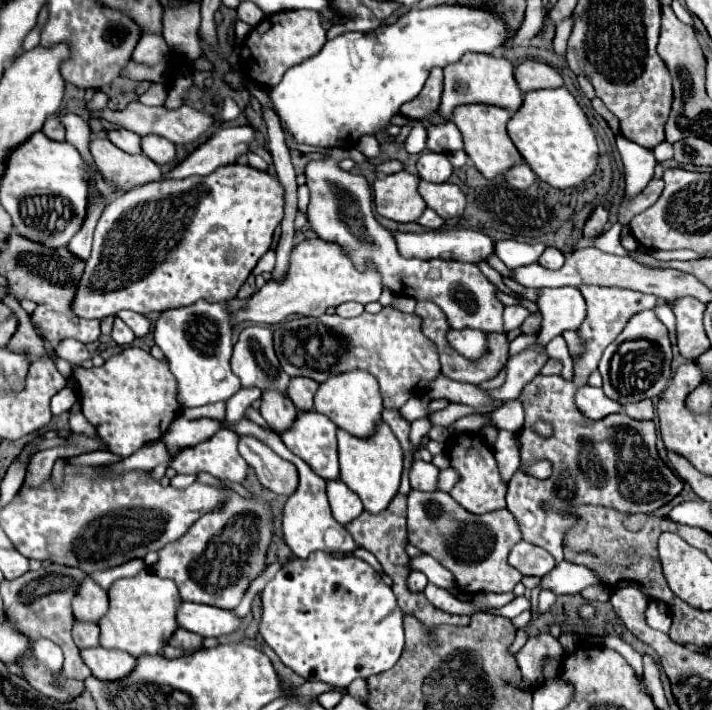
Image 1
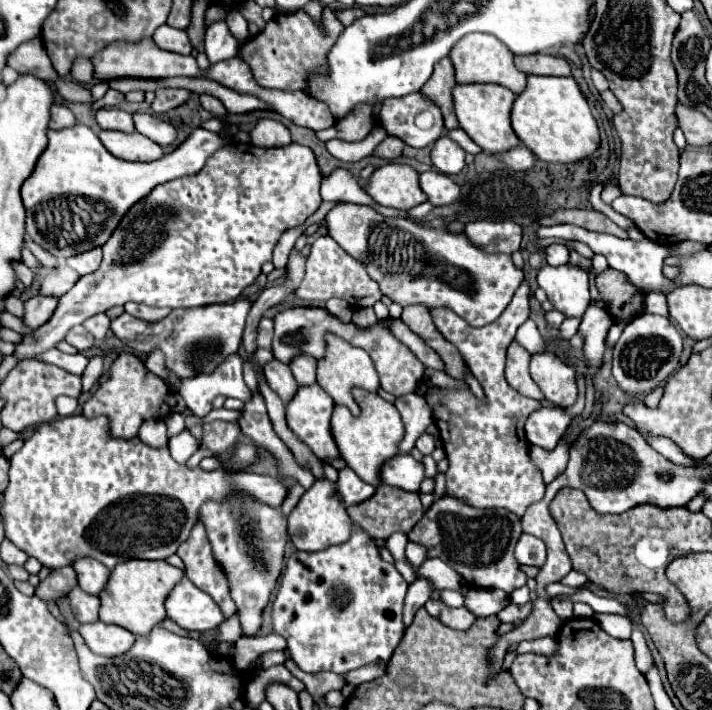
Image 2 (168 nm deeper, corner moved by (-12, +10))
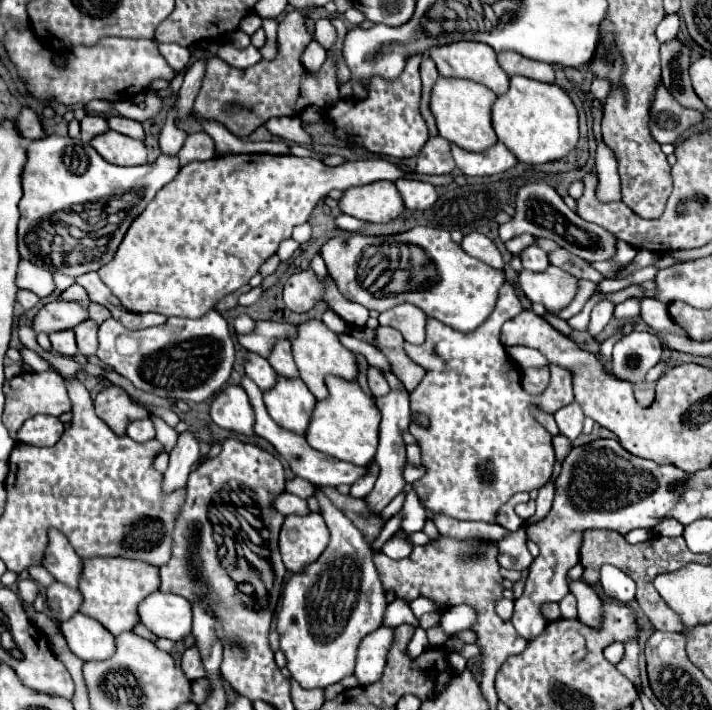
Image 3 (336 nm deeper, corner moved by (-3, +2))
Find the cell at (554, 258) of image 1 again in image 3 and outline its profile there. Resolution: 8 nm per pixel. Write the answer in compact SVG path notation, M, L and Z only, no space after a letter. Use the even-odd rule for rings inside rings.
M529 245L527 249L523 249L519 253L519 257L521 257L521 265L529 271L545 271L549 267L547 253L543 249L539 249L537 245Z

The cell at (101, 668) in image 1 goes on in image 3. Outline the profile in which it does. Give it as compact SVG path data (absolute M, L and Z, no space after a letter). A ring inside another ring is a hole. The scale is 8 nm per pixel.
M77 613L75 617L61 623L61 633L69 649L83 661L109 659L115 651L113 635L95 619Z

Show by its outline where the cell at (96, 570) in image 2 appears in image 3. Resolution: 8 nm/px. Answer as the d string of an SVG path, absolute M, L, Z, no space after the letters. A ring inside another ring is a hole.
M51 529L47 537L49 537L49 545L41 561L43 567L55 577L55 581L77 589L79 575L83 569L81 557L75 553L75 549L71 549L67 537L63 537L63 533L59 533L57 529Z

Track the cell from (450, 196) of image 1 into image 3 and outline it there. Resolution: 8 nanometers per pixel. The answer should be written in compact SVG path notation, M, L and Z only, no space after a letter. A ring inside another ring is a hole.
M399 179L397 191L403 199L403 205L407 209L429 209L437 201L435 187L425 181L411 181L411 179Z

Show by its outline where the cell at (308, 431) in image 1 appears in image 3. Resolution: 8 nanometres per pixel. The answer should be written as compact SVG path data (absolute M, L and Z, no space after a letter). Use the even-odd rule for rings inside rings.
M277 377L277 385L273 385L269 391L263 391L263 401L277 425L283 425L285 429L301 435L305 433L311 411L317 403L299 377L295 381Z

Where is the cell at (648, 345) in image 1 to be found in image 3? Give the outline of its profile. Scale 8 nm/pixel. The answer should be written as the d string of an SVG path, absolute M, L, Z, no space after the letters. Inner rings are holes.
M633 331L613 347L613 373L619 379L641 385L645 373L659 363L661 353L663 347L657 337Z

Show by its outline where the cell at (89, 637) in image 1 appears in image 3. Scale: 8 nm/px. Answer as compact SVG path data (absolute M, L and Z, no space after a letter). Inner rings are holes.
M57 581L51 583L51 587L47 587L45 595L47 595L47 607L51 617L59 621L67 621L69 617L73 617L83 603L83 597L77 589L71 589Z

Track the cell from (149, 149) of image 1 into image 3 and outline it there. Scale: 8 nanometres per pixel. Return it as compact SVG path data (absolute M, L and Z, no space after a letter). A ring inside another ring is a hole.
M109 115L107 125L109 125L109 129L123 133L123 135L129 135L133 139L139 139L139 141L145 139L145 133L143 133L143 127L139 121L133 121L133 119L127 119L121 115Z

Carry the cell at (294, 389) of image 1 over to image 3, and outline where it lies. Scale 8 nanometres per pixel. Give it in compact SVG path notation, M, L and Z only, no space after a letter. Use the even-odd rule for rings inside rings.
M279 339L277 345L273 345L271 349L271 355L267 359L273 369L283 375L283 377L299 377L297 373L297 367L295 367L295 361L293 361L293 355L291 355L291 343L289 339Z

